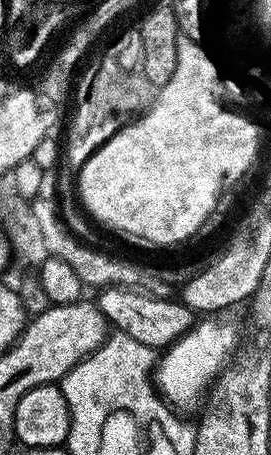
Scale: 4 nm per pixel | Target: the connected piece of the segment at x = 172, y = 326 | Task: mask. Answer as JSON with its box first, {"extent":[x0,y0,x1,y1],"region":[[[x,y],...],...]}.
{"extent":[96,288,196,350],"region":[[[104,288],[97,293],[96,303],[111,329],[123,331],[143,346],[165,350],[194,327],[196,313],[179,299],[144,293],[130,288]]]}

